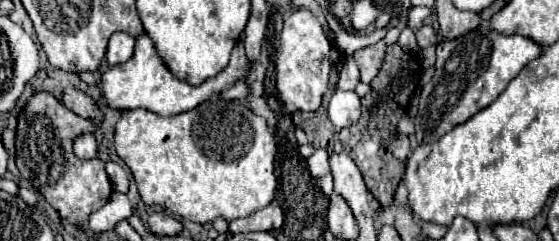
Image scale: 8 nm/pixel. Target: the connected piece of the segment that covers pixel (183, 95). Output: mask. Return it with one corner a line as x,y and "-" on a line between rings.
141,33
137,39
135,39
135,53
129,61
121,63
121,65
113,65
105,71
101,71
101,81
99,81
99,87
101,87
101,95
105,99
105,103
111,107
111,109
147,109
155,115
161,115
161,117
169,117
169,115
177,115
177,113
183,113
183,111
189,111
189,109
195,109
199,103
207,101
211,95
219,93
219,91
225,91
227,87
231,87
237,79
243,79
247,75
247,59
245,59
245,49
243,49
243,43
237,43
235,49
233,49
233,55
231,55
231,61
229,61
229,67
225,71
221,71
215,79
209,79
207,83
201,83
199,87
191,87
179,79
175,79
167,67
163,67
163,61
159,59
151,39

